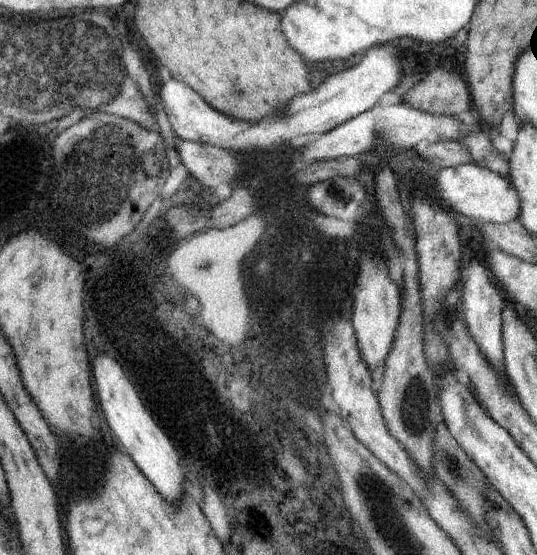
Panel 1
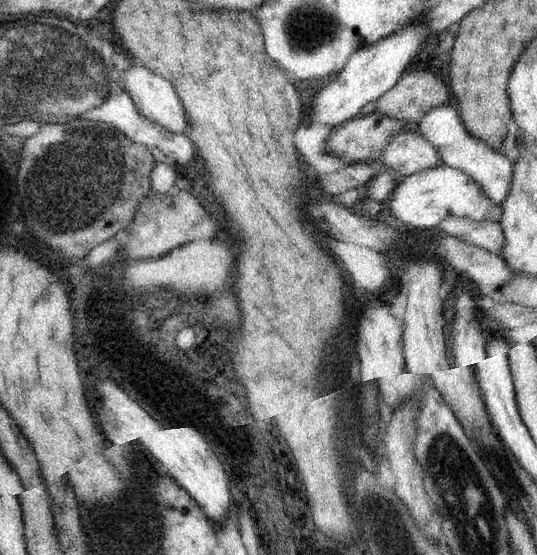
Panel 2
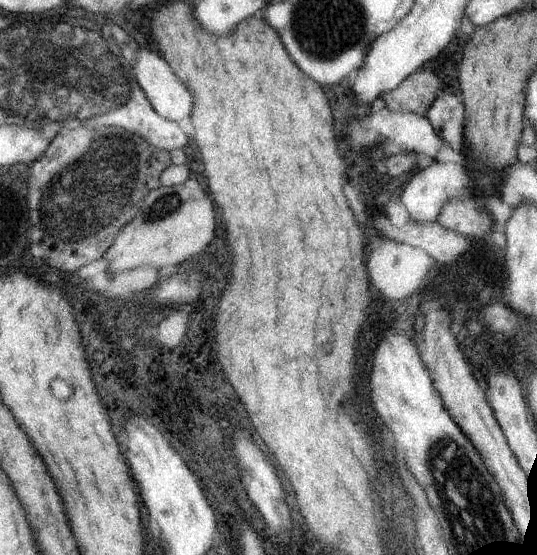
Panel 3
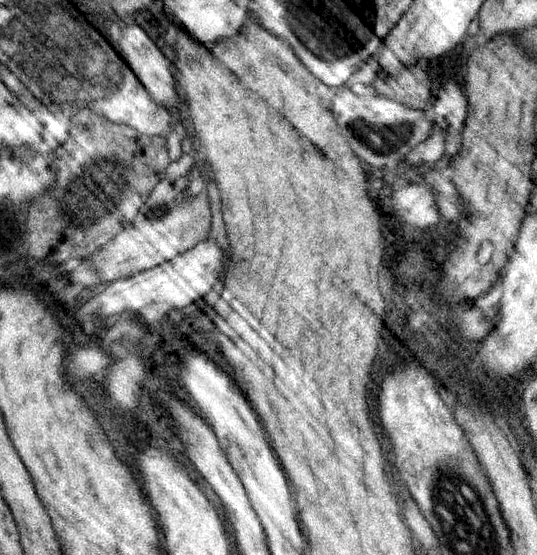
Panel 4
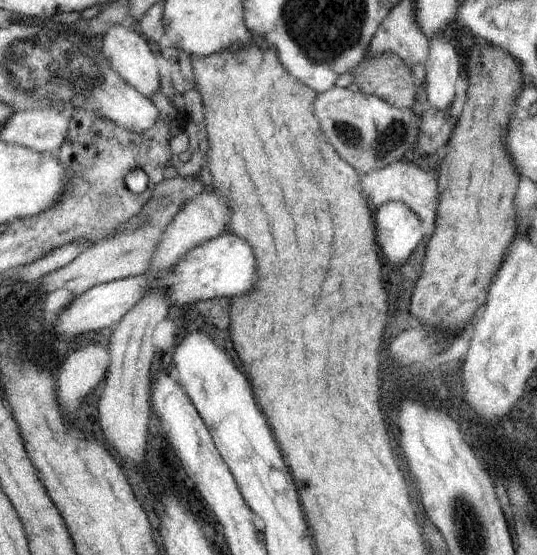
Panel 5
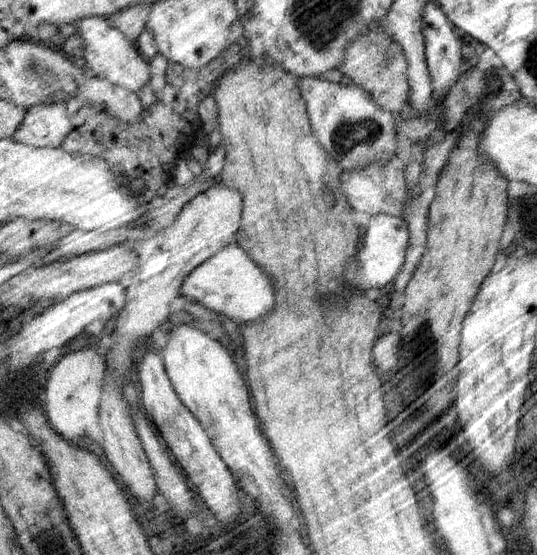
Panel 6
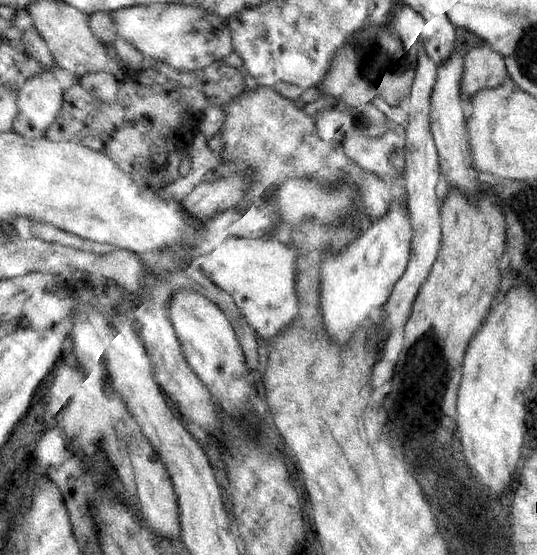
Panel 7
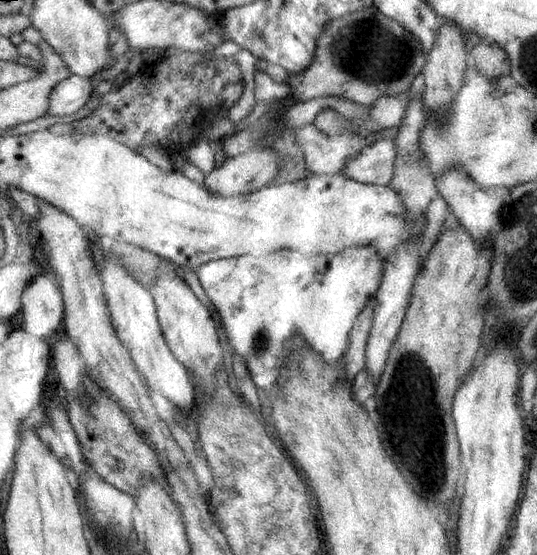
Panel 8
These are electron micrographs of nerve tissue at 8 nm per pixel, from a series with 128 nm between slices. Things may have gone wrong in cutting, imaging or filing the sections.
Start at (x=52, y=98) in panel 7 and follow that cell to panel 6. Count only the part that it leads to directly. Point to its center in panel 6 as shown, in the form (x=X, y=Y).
(x=45, y=126)

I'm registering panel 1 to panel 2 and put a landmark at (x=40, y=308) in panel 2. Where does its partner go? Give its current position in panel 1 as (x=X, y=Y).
(x=55, y=307)

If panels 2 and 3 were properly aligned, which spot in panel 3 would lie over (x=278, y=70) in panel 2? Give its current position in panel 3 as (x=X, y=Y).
(x=296, y=67)

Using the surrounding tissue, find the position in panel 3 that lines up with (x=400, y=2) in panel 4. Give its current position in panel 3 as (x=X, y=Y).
(x=395, y=0)

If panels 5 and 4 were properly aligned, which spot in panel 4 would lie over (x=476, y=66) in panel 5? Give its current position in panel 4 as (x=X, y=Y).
(x=480, y=75)

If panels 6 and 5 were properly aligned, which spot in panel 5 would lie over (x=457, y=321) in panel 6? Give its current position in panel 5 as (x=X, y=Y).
(x=462, y=335)

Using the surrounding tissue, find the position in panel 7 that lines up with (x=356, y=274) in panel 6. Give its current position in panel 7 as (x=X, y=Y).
(x=370, y=263)

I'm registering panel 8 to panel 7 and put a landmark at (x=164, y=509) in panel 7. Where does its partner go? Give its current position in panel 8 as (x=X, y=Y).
(x=159, y=514)

